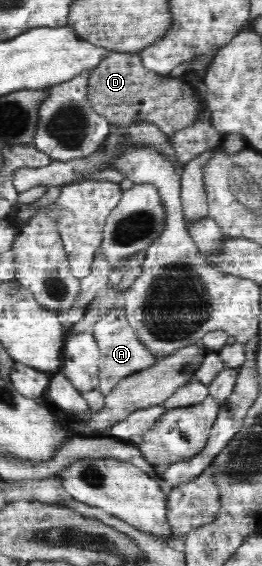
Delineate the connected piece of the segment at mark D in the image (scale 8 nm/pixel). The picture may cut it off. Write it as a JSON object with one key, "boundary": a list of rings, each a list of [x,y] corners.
{"boundary":[[[115,52],[92,71],[88,80],[87,102],[92,111],[102,116],[113,128],[131,125],[133,121],[148,121],[160,131],[171,137],[175,132],[192,127],[201,116],[201,104],[196,89],[188,84],[182,77],[165,77],[144,67],[140,56],[131,52]]]}

